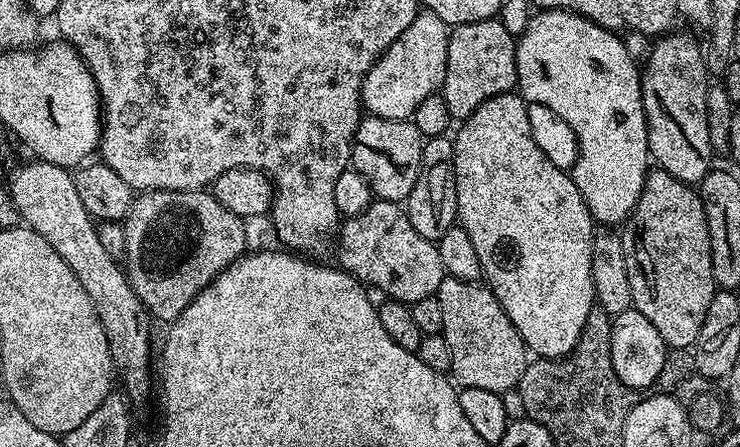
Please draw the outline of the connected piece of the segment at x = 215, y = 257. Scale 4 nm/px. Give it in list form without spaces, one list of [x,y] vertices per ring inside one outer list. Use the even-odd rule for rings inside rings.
[[[162,190],[161,192],[145,191],[131,201],[131,208],[128,209],[127,215],[124,216],[122,223],[124,226],[124,259],[122,264],[128,273],[128,281],[134,290],[134,294],[138,294],[138,298],[144,303],[144,308],[153,321],[165,320],[165,322],[171,322],[177,320],[182,314],[182,310],[186,310],[186,306],[190,306],[190,302],[193,298],[195,298],[207,284],[211,284],[224,269],[229,268],[235,260],[239,260],[246,252],[244,243],[247,242],[248,236],[244,233],[245,221],[230,210],[226,210],[226,206],[222,206],[222,202],[218,202],[215,195],[208,190],[197,190],[194,192],[175,192],[174,190]]]

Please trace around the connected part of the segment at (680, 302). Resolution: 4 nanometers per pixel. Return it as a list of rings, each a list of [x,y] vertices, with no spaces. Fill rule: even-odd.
[[[657,167],[649,171],[632,215],[622,225],[620,241],[626,254],[626,274],[630,278],[632,307],[646,314],[650,322],[654,322],[654,330],[662,334],[669,349],[691,349],[698,338],[698,330],[702,330],[706,310],[710,310],[710,302],[718,291],[710,258],[710,230],[706,226],[706,210],[700,201],[699,191],[693,185],[674,178],[674,174],[665,168]]]

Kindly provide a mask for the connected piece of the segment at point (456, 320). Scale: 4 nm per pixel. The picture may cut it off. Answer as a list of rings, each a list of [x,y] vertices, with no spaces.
[[[445,275],[435,296],[438,302],[442,302],[442,335],[446,338],[446,346],[450,346],[451,375],[455,383],[460,388],[477,388],[501,394],[513,391],[530,363],[530,353],[518,330],[514,330],[514,322],[510,322],[506,310],[502,310],[498,298],[494,298],[494,294],[483,283],[459,280],[449,275]]]

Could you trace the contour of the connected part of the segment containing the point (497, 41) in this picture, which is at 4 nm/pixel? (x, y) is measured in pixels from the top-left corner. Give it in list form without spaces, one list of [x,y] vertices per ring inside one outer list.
[[[498,18],[458,24],[451,29],[442,95],[453,121],[462,122],[474,114],[482,102],[517,87],[516,41],[517,37],[511,36]]]

